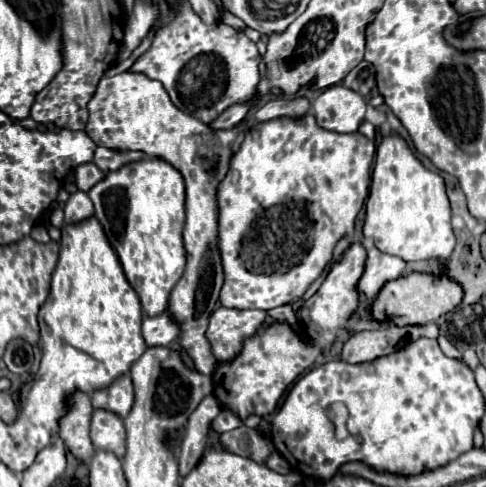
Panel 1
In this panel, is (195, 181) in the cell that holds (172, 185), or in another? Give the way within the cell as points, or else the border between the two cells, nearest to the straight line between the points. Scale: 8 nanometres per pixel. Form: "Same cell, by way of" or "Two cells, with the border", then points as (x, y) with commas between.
Two cells, with the border (149, 156), (165, 159), (170, 165), (173, 165), (180, 171), (182, 177), (184, 177), (186, 186), (186, 218), (183, 240), (187, 253), (186, 264)

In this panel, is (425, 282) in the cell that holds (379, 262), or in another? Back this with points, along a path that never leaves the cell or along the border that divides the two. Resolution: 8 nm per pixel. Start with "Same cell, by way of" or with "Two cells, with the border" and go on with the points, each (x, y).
Two cells, with the border (371, 301), (378, 296), (380, 289), (388, 281), (395, 281), (405, 274)

